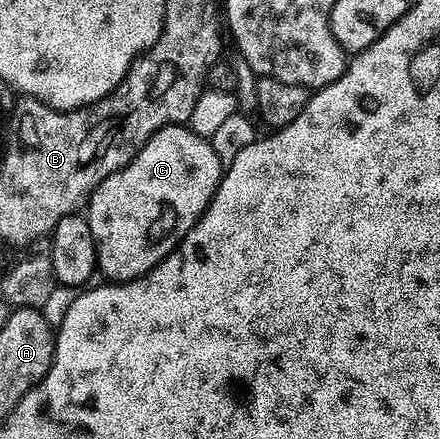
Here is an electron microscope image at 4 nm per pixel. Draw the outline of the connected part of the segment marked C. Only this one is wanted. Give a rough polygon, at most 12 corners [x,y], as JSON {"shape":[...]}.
{"shape":[[186,124],[96,187],[98,272],[135,281],[176,252],[223,170]]}

